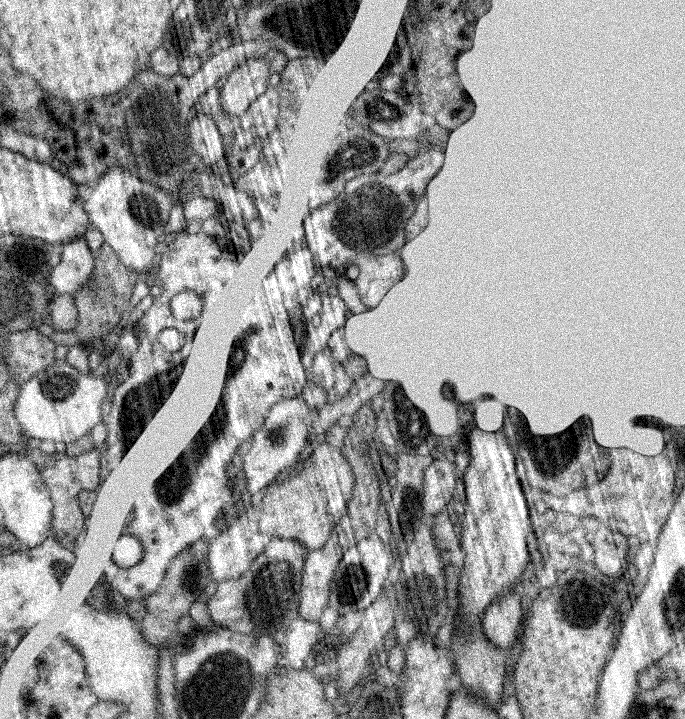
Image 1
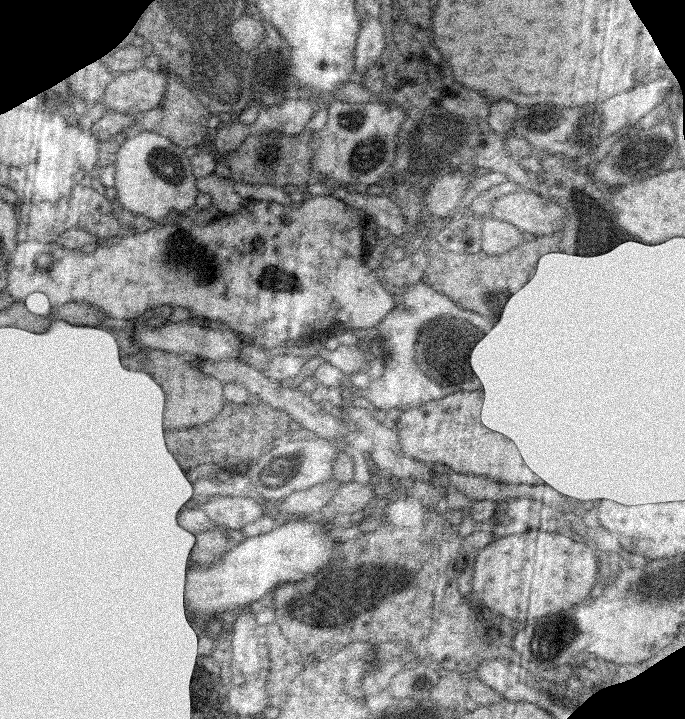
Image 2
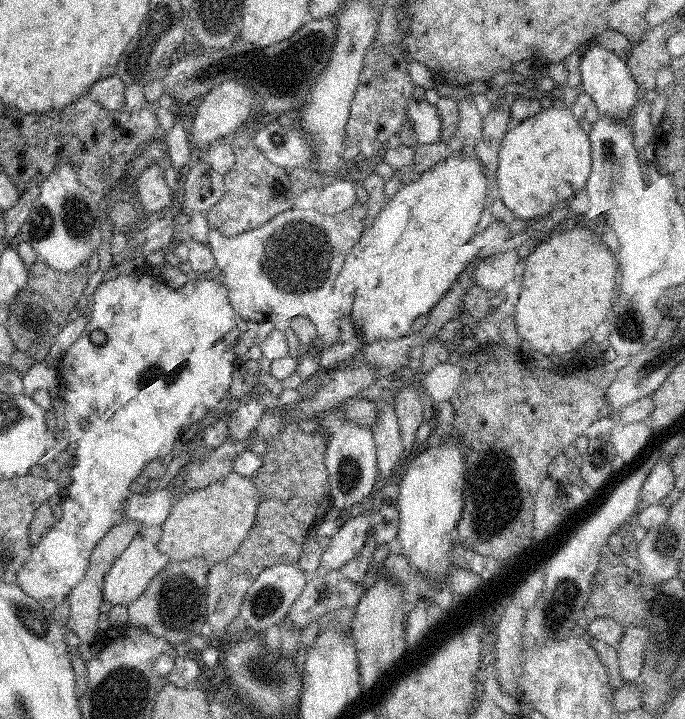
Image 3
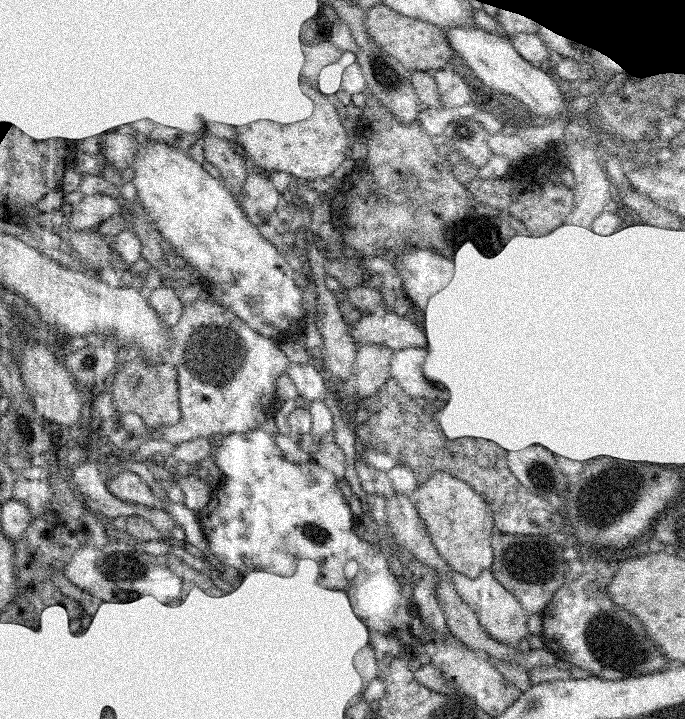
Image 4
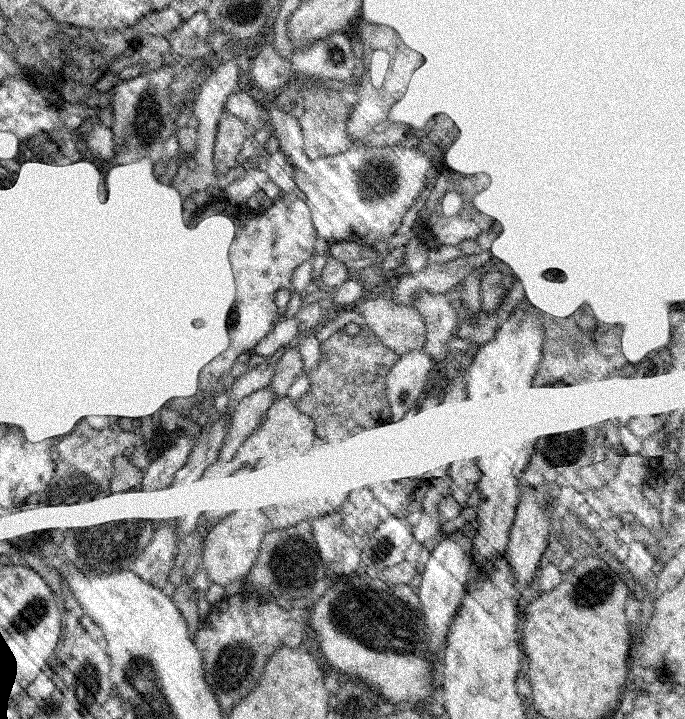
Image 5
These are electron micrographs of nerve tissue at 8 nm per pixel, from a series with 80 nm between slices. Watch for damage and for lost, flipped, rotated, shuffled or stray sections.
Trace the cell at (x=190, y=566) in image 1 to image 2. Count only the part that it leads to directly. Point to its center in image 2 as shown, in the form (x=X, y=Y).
(x=21, y=321)

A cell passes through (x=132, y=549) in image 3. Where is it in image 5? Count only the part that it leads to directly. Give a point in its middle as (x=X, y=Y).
(x=230, y=551)

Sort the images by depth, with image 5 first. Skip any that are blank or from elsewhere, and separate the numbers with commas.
5, 4, 3, 2, 1

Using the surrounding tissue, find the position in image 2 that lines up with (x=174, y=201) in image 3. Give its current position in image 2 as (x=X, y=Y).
(x=441, y=220)

